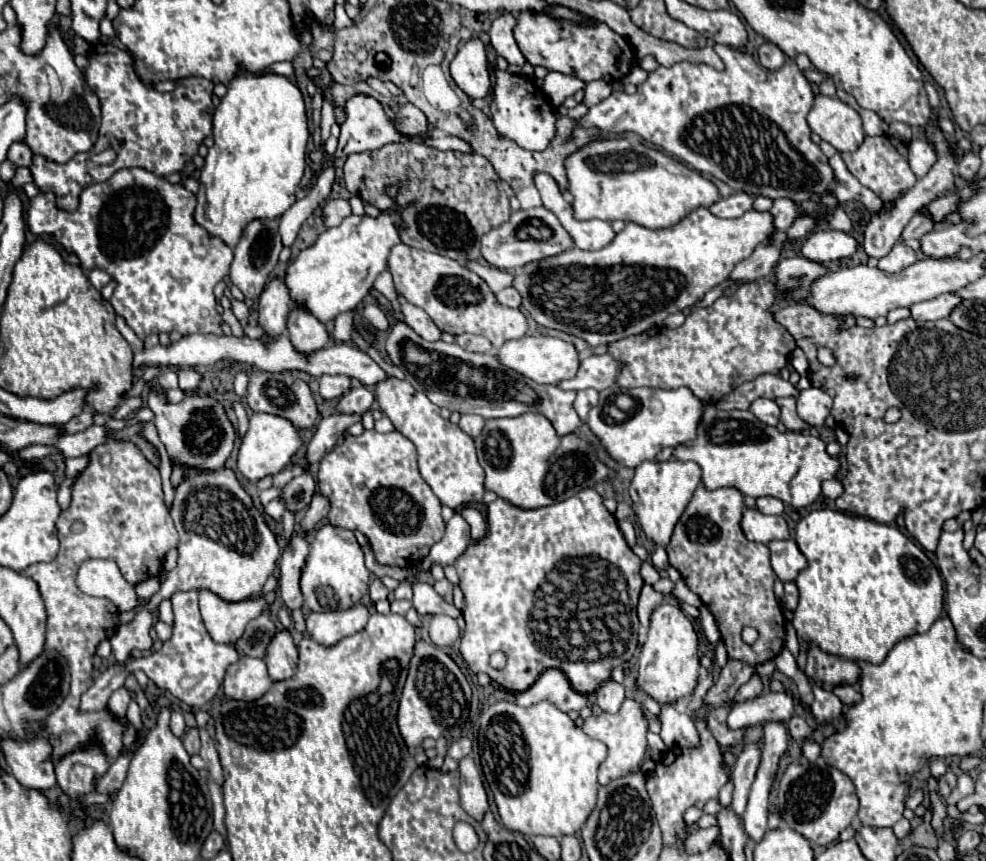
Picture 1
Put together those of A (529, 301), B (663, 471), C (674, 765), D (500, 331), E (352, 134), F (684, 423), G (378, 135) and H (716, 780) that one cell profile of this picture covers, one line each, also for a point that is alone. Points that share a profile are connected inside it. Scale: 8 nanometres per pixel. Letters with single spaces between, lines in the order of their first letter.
A
B
C H
D
E G
F

